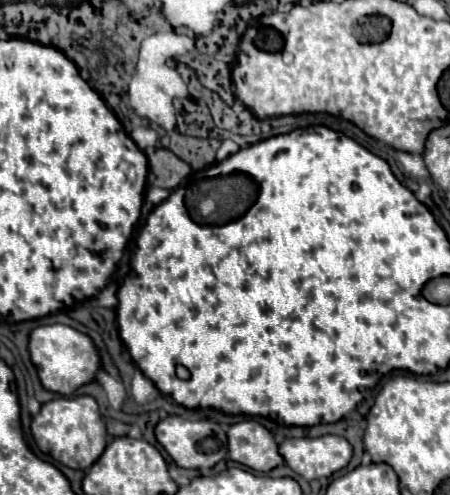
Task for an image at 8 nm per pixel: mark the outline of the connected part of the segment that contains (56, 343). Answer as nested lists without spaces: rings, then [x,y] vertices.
[[[65,324],[35,328],[29,336],[29,354],[33,364],[37,366],[41,384],[47,390],[63,396],[71,396],[77,388],[93,382],[101,370],[101,356],[93,340],[87,334],[81,334]]]

